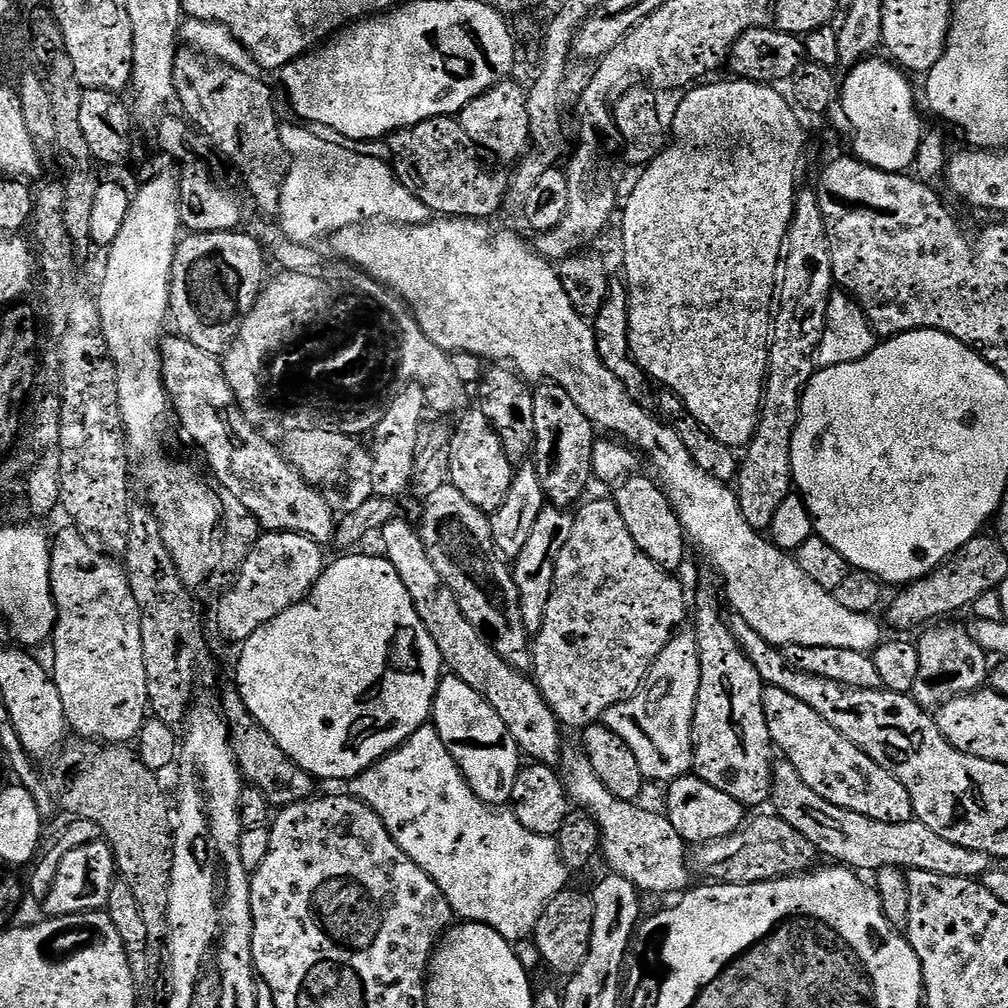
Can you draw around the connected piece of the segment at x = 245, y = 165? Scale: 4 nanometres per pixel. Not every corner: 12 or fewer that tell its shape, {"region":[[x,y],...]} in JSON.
{"region":[[191,46],[183,115],[280,215],[292,169],[269,86]]}

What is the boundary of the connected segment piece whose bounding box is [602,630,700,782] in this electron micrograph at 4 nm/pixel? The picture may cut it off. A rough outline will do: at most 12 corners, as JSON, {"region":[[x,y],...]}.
{"region":[[677,631],[640,693],[604,723],[645,781],[692,766],[695,631]]}

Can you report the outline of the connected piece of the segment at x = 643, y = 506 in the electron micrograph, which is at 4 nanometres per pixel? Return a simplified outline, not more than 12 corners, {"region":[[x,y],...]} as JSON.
{"region":[[647,474],[615,489],[638,550],[659,568],[684,564],[684,527]]}

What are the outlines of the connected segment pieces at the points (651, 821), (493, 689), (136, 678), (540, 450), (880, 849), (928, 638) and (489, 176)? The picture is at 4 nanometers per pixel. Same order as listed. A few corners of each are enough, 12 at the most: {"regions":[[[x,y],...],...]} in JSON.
{"regions":[[[567,779],[593,818],[613,875],[644,894],[693,883],[686,841],[668,821]],[[417,525],[383,551],[447,671],[488,701],[525,757],[559,765],[560,721],[535,679],[462,614]],[[81,529],[51,547],[52,673],[79,737],[151,707],[140,604]],[[533,389],[534,463],[545,499],[573,507],[598,439],[574,398]],[[789,760],[770,804],[821,857],[860,874],[994,867],[915,818],[878,822],[826,802]],[[952,623],[916,644],[910,695],[925,710],[981,691],[989,653]],[[456,116],[387,137],[390,167],[440,218],[487,221],[510,192]]]}

